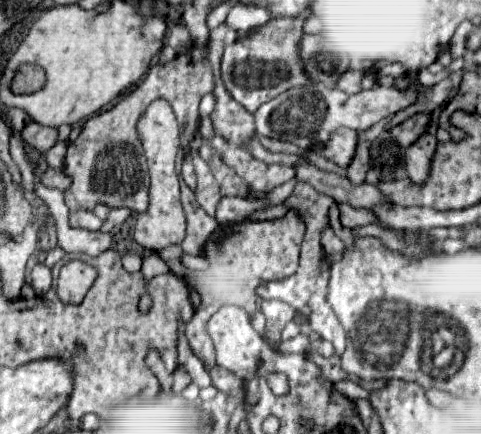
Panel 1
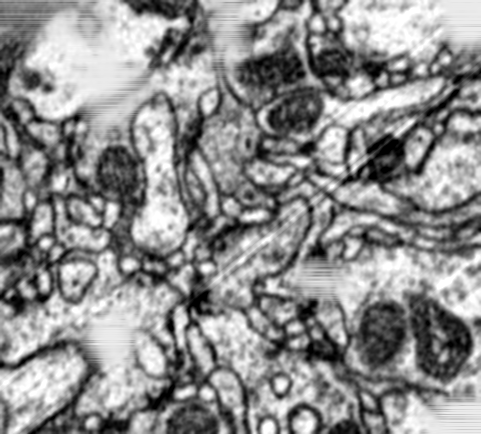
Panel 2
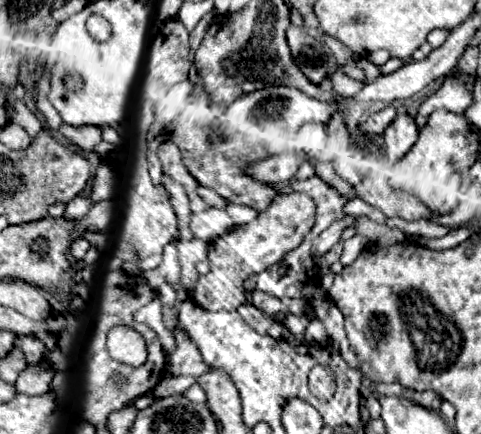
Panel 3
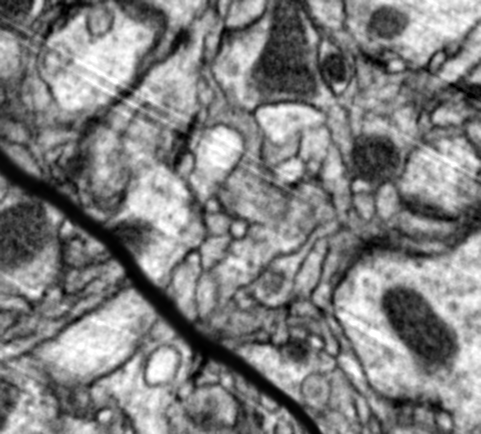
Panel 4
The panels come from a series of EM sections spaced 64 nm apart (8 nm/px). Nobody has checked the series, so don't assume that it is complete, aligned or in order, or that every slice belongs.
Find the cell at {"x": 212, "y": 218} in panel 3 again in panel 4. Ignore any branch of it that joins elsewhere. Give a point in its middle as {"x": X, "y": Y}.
{"x": 156, "y": 226}

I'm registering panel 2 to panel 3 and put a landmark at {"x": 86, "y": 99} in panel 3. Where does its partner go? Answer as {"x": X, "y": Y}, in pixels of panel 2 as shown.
{"x": 56, "y": 92}

